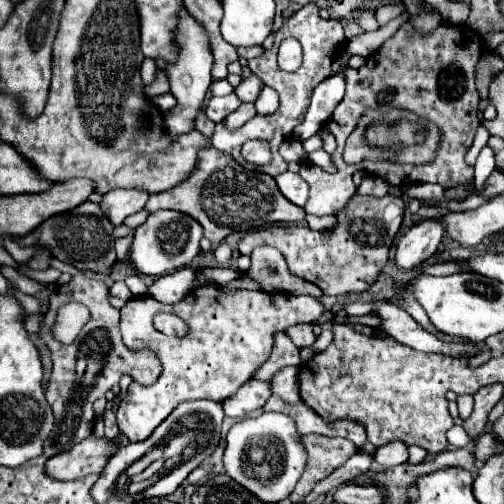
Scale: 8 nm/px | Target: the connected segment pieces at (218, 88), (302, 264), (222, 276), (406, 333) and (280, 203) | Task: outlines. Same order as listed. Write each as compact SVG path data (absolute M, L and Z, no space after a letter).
M226 79L212 81L209 89L211 90L213 96L225 96L234 90Z
M354 195L348 205L338 213L338 225L332 227L332 235L322 239L320 231L312 231L308 227L268 227L262 231L248 233L240 239L238 251L242 255L250 255L252 249L260 245L276 247L286 263L288 269L318 285L324 295L344 295L350 291L366 291L376 281L378 273L382 271L384 263L388 261L388 251L394 241L394 235L400 229L404 217L404 201L396 195L384 197L360 197Z
M204 267L199 271L206 277L212 279L215 283L218 283L218 285L225 285L228 282L239 279L243 276L243 273L239 273L230 268Z
M372 299L372 315L380 317L380 331L390 335L392 339L424 351L424 353L448 353L452 357L458 355L476 355L478 349L476 345L450 345L440 341L438 337L434 337L432 333L428 333L426 329L422 329L404 309L396 307L390 301L380 301L380 299Z
M202 149L198 153L198 165L192 173L192 179L184 181L184 185L178 185L176 189L150 195L146 209L150 213L158 209L176 209L182 213L188 213L200 225L204 227L204 237L210 239L210 243L218 245L234 231L250 231L252 227L262 227L272 223L302 223L306 219L306 213L302 207L290 203L280 189L276 187L276 181L260 173L256 169L244 169L238 165L228 153L222 153L218 149Z

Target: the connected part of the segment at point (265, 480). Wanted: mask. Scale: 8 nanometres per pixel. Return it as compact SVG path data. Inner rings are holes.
M262 413L260 417L238 421L228 431L224 467L236 483L244 485L250 493L256 493L260 501L278 503L294 491L296 481L306 467L306 451L290 417L284 417L282 413Z

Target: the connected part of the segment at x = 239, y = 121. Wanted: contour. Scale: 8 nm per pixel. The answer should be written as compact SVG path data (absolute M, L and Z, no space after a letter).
M242 103L236 111L232 111L228 117L224 117L224 127L230 129L230 131L236 131L240 129L250 117L254 117L256 111L254 111L254 105L252 103Z

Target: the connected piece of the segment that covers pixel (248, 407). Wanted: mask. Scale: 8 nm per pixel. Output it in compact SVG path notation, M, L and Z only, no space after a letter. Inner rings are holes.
M248 381L246 385L242 385L238 389L236 395L228 397L222 405L224 405L224 413L228 417L244 417L250 411L262 407L270 397L270 385L266 381Z

